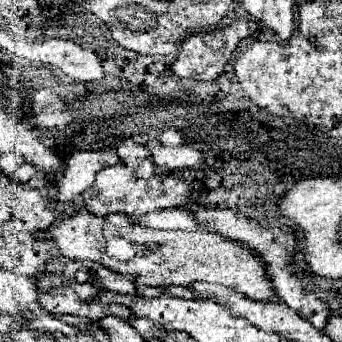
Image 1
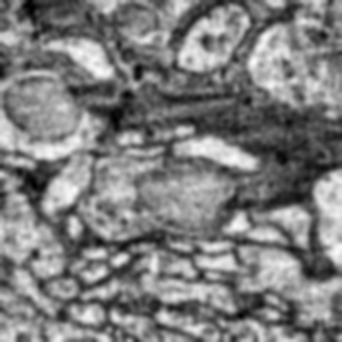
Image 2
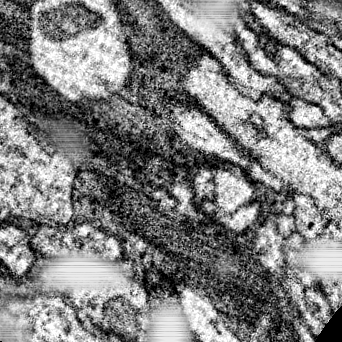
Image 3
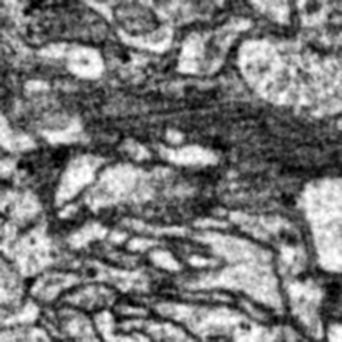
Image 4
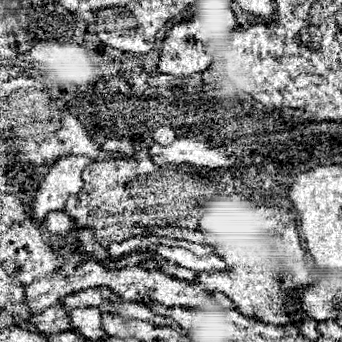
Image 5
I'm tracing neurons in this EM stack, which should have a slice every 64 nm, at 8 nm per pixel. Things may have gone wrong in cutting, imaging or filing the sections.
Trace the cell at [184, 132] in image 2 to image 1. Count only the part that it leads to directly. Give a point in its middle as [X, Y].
[171, 137]

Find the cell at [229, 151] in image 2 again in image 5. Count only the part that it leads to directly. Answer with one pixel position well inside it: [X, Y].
[185, 150]

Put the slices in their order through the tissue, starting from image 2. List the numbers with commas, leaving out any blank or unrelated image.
2, 5, 4, 1, 3

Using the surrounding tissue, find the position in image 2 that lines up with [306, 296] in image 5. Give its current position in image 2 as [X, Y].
[315, 300]

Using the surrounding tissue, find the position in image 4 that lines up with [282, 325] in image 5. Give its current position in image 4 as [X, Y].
[290, 328]

